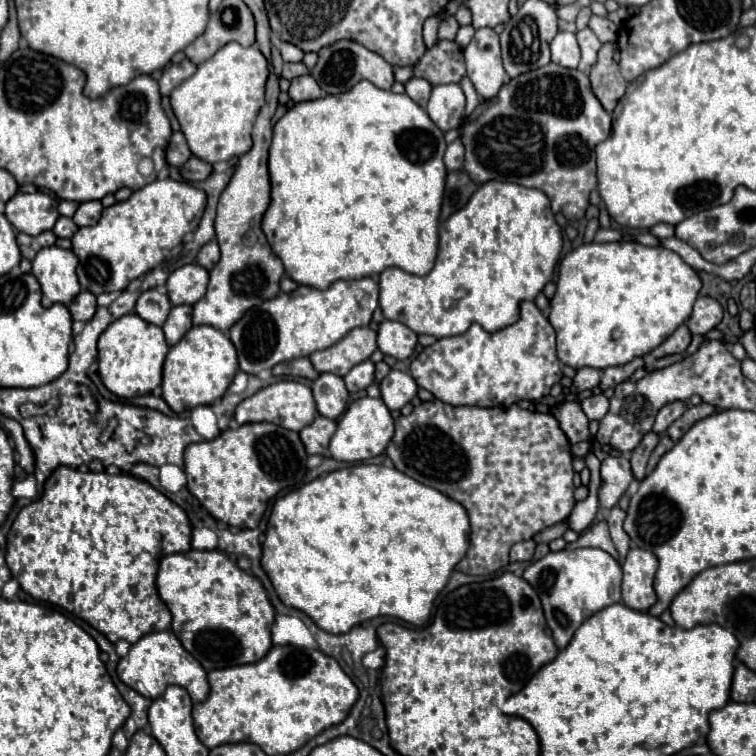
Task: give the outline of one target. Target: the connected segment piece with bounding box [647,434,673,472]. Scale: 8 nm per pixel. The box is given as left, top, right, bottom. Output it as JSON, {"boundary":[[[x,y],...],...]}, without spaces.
{"boundary":[[[661,434],[661,440],[657,444],[657,448],[651,452],[651,458],[649,458],[649,464],[647,464],[647,472],[653,472],[655,464],[659,462],[659,458],[673,446],[673,440],[667,436],[667,434]]]}

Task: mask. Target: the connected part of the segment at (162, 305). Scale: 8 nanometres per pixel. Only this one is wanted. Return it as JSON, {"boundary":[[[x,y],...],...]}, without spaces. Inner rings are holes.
{"boundary":[[[147,290],[147,292],[141,292],[139,300],[137,300],[137,306],[135,306],[135,312],[151,322],[151,324],[157,324],[161,326],[165,320],[167,320],[167,314],[171,310],[171,302],[165,294],[159,294],[157,290]]]}

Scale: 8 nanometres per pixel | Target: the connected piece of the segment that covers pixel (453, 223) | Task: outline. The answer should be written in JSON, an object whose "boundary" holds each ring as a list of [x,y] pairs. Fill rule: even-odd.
{"boundary":[[[491,180],[481,184],[469,202],[439,226],[437,260],[429,274],[413,276],[399,268],[381,272],[379,306],[387,320],[403,322],[413,332],[431,334],[435,338],[463,334],[473,322],[481,324],[487,332],[497,332],[517,320],[521,300],[535,300],[553,278],[561,246],[561,230],[549,208],[549,198],[541,190]]]}

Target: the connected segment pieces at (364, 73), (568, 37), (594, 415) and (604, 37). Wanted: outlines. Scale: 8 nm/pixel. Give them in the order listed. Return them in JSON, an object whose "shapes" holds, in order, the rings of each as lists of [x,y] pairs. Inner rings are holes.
{"shapes":[[[[339,40],[339,42],[325,46],[319,52],[319,60],[317,60],[315,68],[311,70],[311,74],[317,80],[317,84],[323,88],[323,92],[341,94],[341,92],[347,92],[349,88],[353,88],[361,80],[369,80],[377,88],[389,90],[395,82],[391,68],[393,66],[389,62],[385,62],[377,52],[367,50],[363,44],[357,44],[357,42],[351,42],[351,40]]],[[[559,32],[551,42],[551,60],[563,68],[577,68],[581,50],[573,32]]],[[[593,394],[581,402],[581,408],[589,420],[601,420],[609,412],[609,400],[605,394]]],[[[591,16],[591,20],[589,20],[589,28],[597,34],[597,38],[599,38],[601,42],[615,42],[615,40],[617,40],[617,32],[619,32],[619,28],[617,28],[609,18]]]]}

